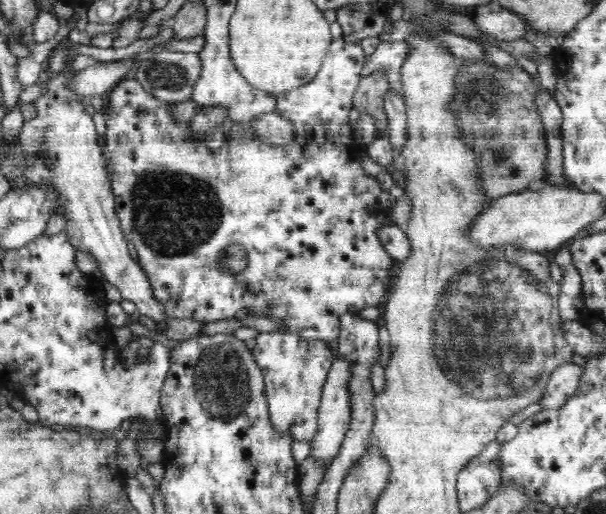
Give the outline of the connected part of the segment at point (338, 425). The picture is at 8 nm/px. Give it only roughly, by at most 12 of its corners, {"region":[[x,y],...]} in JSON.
{"region":[[334,360],[310,456],[330,464],[349,431],[355,362]]}

